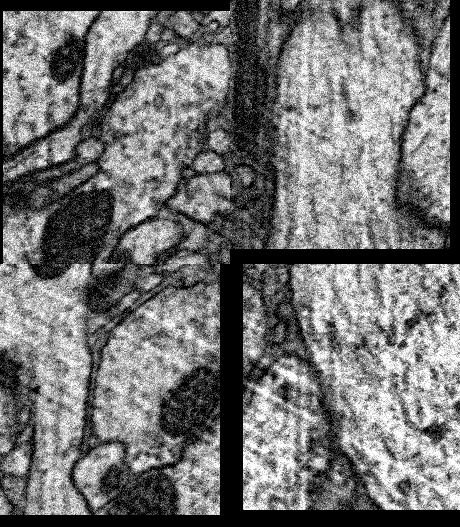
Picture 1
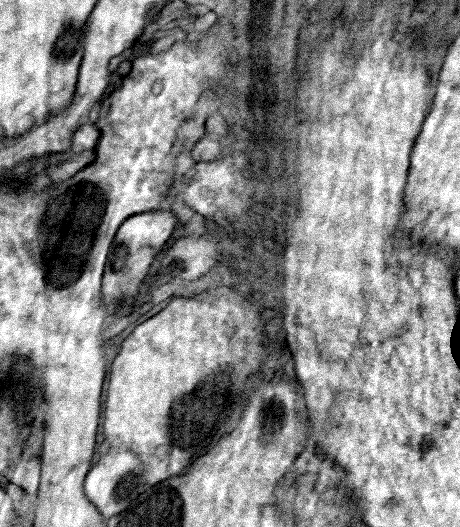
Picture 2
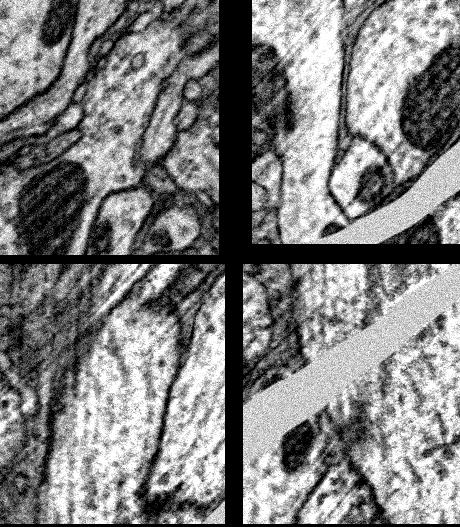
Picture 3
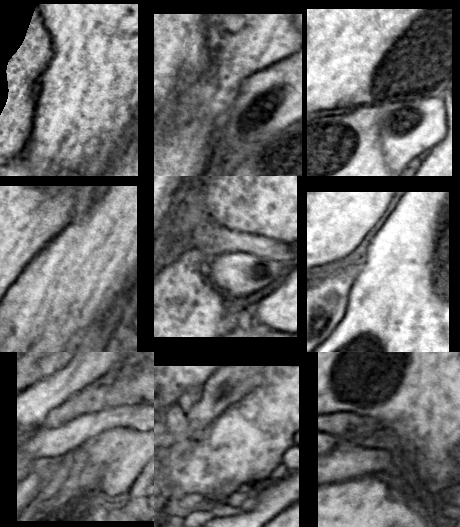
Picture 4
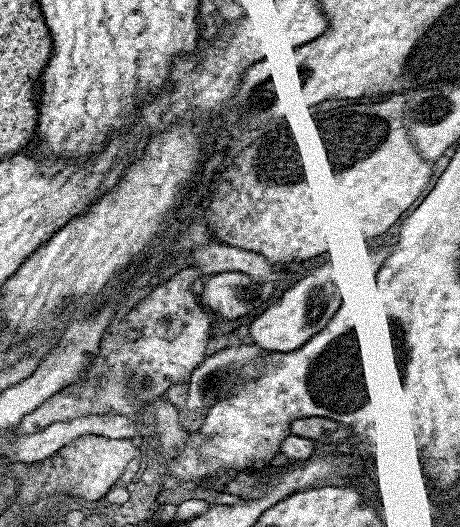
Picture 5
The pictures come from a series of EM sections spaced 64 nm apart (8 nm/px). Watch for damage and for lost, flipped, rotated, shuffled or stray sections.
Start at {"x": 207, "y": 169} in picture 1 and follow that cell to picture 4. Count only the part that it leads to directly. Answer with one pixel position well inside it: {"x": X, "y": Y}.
{"x": 186, "y": 399}

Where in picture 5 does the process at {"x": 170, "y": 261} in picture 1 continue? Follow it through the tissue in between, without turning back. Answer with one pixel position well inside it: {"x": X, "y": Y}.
{"x": 233, "y": 295}

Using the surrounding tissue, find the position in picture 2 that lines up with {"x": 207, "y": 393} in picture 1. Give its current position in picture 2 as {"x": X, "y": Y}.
{"x": 217, "y": 405}

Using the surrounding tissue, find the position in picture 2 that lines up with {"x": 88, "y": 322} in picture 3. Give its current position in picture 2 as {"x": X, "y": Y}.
{"x": 331, "y": 76}

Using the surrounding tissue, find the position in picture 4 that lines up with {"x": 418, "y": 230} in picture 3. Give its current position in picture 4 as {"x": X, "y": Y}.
{"x": 386, "y": 86}

